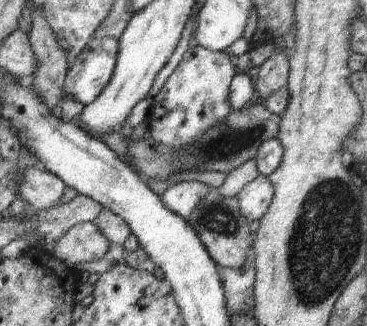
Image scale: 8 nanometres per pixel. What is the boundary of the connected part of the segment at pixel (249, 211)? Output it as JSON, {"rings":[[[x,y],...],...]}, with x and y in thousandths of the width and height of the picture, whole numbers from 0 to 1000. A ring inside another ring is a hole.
{"rings":[[[706,534],[646,601],[657,656],[678,681],[706,675],[728,650],[744,598],[747,577],[733,549]]]}

